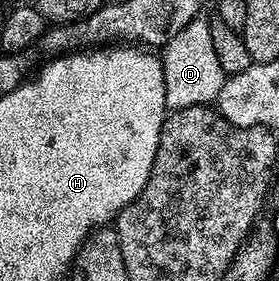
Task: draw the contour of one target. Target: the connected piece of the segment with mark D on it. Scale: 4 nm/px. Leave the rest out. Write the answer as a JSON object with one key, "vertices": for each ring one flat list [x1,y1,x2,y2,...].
{"vertices":[[208,18,193,19,166,43,161,53,164,69,165,106,172,112,181,108,206,106,216,102,227,74,219,65,213,49,211,24]]}

